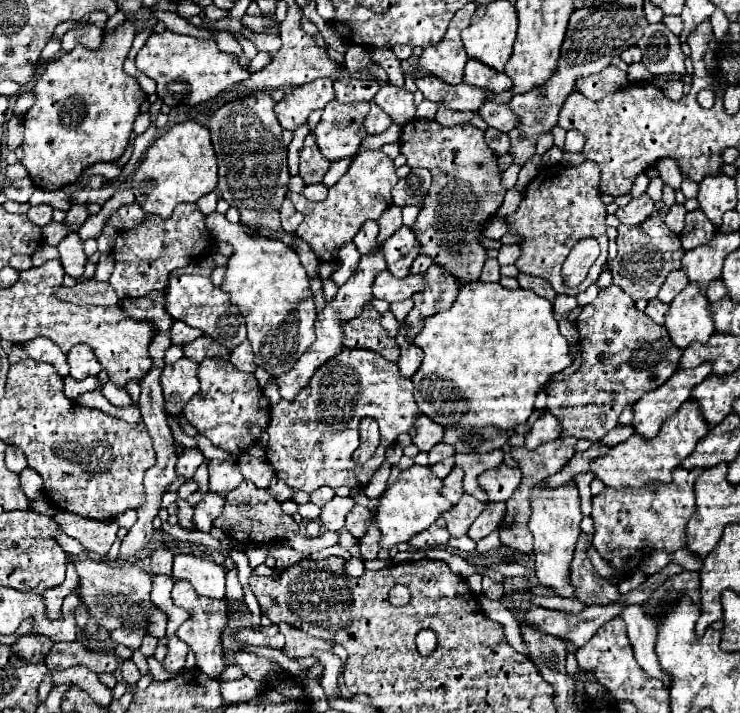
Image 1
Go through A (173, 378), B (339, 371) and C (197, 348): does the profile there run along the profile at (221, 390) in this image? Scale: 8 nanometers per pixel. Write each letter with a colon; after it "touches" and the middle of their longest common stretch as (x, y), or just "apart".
A: touches (198, 389)
B: touches (269, 420)
C: touches (213, 356)

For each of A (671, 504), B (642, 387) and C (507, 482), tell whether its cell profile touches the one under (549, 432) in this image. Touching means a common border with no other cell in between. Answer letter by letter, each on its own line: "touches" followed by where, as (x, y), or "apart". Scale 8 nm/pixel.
A: apart
B: touches (558, 418)
C: apart

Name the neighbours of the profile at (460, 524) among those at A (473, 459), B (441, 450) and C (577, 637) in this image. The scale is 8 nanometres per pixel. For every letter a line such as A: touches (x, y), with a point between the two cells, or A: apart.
A: touches (475, 497)
B: apart
C: apart

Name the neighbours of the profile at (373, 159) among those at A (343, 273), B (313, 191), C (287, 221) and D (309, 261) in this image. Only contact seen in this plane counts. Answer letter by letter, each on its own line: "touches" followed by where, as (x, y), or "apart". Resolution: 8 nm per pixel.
A: touches (339, 248)
B: touches (315, 200)
C: touches (298, 210)
D: touches (309, 245)

